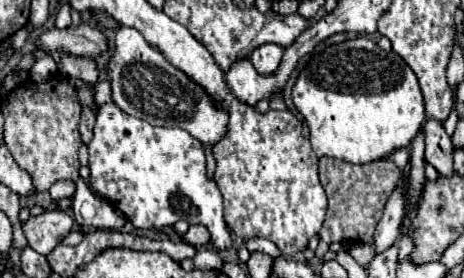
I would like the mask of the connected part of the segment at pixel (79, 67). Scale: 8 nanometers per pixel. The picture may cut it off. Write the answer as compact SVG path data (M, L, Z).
M61 52L59 70L63 74L67 74L69 78L79 78L79 80L91 84L91 86L97 84L97 78L99 78L99 66L93 58L73 56L69 52Z

